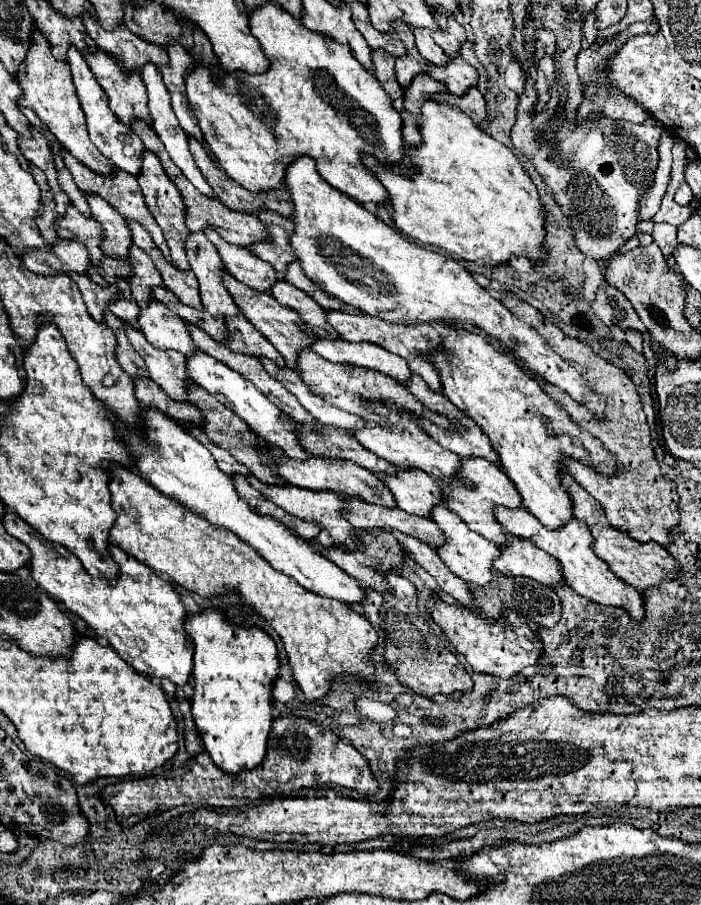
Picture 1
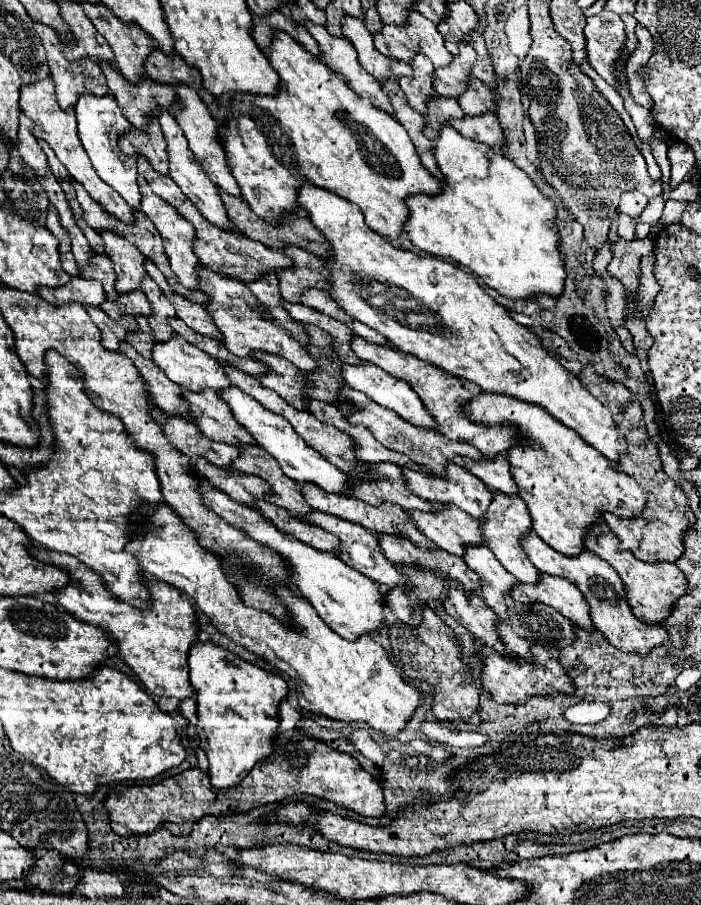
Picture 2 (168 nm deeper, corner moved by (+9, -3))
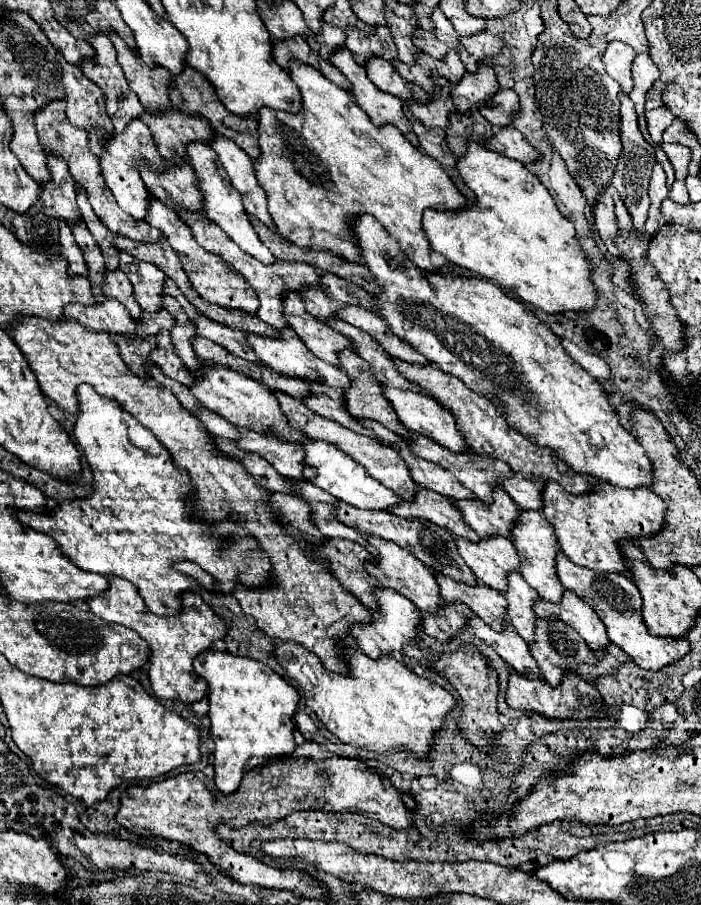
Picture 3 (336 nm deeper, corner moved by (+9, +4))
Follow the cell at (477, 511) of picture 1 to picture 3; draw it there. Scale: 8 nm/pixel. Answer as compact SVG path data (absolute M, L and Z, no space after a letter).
M521 510L519 522L513 528L513 544L521 556L521 576L539 592L539 596L547 602L559 604L559 600L563 598L563 584L557 578L557 570L555 570L555 558L559 552L559 542L555 536L555 528L545 520L545 516L541 512L535 510Z

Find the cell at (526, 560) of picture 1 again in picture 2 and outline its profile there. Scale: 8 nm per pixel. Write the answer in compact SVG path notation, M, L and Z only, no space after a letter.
M539 573L539 581L535 583L517 583L509 595L519 601L519 603L545 603L553 609L557 609L561 615L565 615L569 621L583 629L593 629L591 617L589 617L589 607L583 599L583 593L579 589L557 575L549 573Z

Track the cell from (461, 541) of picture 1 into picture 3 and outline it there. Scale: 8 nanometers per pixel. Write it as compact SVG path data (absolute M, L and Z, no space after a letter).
M513 572L509 576L509 588L505 598L509 602L507 612L511 624L515 626L519 636L527 640L527 644L531 646L535 642L535 622L537 622L537 614L533 606L541 600L539 594L523 580L519 572Z

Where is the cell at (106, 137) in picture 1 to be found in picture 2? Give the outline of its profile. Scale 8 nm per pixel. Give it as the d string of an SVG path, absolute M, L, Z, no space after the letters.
M105 93L105 95L79 95L77 105L75 105L75 113L77 113L77 125L79 125L79 139L95 167L95 171L99 173L99 177L109 183L111 187L115 187L115 191L119 191L119 195L135 209L139 209L139 201L141 201L141 193L137 187L137 167L135 167L135 157L133 155L123 155L123 151L117 145L117 137L119 131L125 131L129 127L129 121L123 117L119 105L115 103L115 95Z

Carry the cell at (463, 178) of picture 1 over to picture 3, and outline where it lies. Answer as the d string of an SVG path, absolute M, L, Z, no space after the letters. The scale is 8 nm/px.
M471 144L471 152L457 162L457 170L463 182L475 192L477 202L459 212L423 212L423 228L431 242L431 248L443 254L451 264L473 272L479 278L491 280L497 286L513 292L521 302L533 304L547 314L565 312L591 312L595 308L595 286L591 284L593 262L583 254L579 240L575 238L575 226L559 210L549 190L533 176L525 164L507 160L483 146Z

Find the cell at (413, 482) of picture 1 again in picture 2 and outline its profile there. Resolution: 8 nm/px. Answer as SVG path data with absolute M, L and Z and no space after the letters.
M431 503L435 511L411 511L411 519L417 529L429 537L435 545L451 551L453 555L463 555L467 543L479 543L479 521L471 515L459 511L451 503Z

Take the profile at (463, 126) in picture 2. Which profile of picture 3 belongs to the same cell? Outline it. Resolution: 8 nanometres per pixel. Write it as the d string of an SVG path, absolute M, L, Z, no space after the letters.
M507 126L507 128L499 128L495 132L495 138L489 140L485 144L489 150L493 152L499 152L511 160L517 160L517 162L523 162L523 164L533 164L541 158L541 152L535 150L527 138L515 130L513 126Z

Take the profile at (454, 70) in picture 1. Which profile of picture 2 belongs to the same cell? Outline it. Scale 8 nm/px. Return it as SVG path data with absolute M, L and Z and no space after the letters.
M469 77L467 81L467 91L463 95L459 95L459 105L463 109L465 115L479 115L481 111L487 111L487 109L495 109L495 95L493 91L483 85L479 79L475 77Z

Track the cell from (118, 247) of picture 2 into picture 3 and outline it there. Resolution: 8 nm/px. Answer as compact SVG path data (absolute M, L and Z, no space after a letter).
M121 252L119 256L119 270L127 274L135 288L137 302L145 312L159 312L163 310L163 284L165 276L159 268L153 268L153 264L139 262L133 256L127 256L127 252Z

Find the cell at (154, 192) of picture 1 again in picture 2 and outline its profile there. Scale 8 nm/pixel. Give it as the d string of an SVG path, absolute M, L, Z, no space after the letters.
M139 177L137 183L139 183L139 189L141 189L141 211L153 221L153 225L161 233L163 245L165 245L165 253L169 257L169 263L171 263L173 273L177 275L177 281L183 287L187 287L187 289L197 289L195 267L199 265L199 259L197 259L197 255L191 249L193 247L193 239L195 239L195 229L191 227L191 223L183 215L179 215L179 211L171 203L163 201L159 195L155 195L151 191L151 185L147 185L147 179L145 177Z

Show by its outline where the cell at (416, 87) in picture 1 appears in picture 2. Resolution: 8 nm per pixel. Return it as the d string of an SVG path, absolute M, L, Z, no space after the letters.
M433 95L427 99L427 115L425 115L425 127L423 135L431 141L435 141L435 135L439 135L439 127L447 123L451 117L463 117L463 111L457 103L457 99Z

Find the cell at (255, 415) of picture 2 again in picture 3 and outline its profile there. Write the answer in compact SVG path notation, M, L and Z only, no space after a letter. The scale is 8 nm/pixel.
M307 438L303 440L303 448L307 452L307 480L319 486L321 490L333 494L337 500L347 502L355 508L363 508L363 510L391 510L391 506L401 502L401 498L395 492L391 492L389 488L373 480L361 464L357 464L353 458L349 458L345 452L341 452L333 444Z

